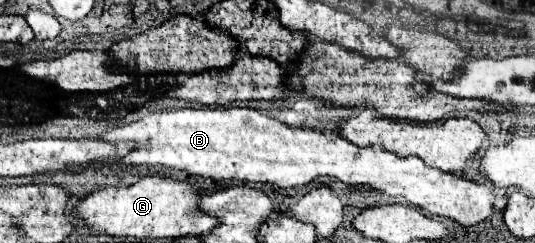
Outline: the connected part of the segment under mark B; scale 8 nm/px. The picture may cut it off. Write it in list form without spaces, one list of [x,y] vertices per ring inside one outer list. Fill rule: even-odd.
[[[227,106],[227,108],[181,108],[181,110],[163,110],[147,114],[145,118],[131,122],[127,126],[115,126],[105,130],[99,140],[103,142],[135,142],[135,148],[115,160],[93,160],[89,166],[95,170],[115,170],[115,168],[129,168],[129,166],[165,166],[183,170],[187,174],[197,174],[203,178],[215,178],[215,180],[243,180],[243,182],[267,182],[275,188],[299,188],[309,182],[313,182],[317,176],[331,176],[339,182],[345,182],[349,186],[373,186],[377,190],[383,190],[389,196],[403,196],[411,206],[423,208],[431,214],[445,216],[457,220],[461,226],[473,226],[481,220],[485,220],[493,210],[495,194],[485,184],[475,184],[471,180],[465,180],[463,176],[453,176],[447,172],[441,172],[437,168],[427,166],[421,158],[409,156],[399,158],[391,152],[385,152],[377,146],[371,148],[359,148],[355,144],[349,144],[349,140],[335,136],[335,134],[323,134],[315,130],[305,128],[289,128],[259,110],[253,108],[241,108],[241,106]]]

